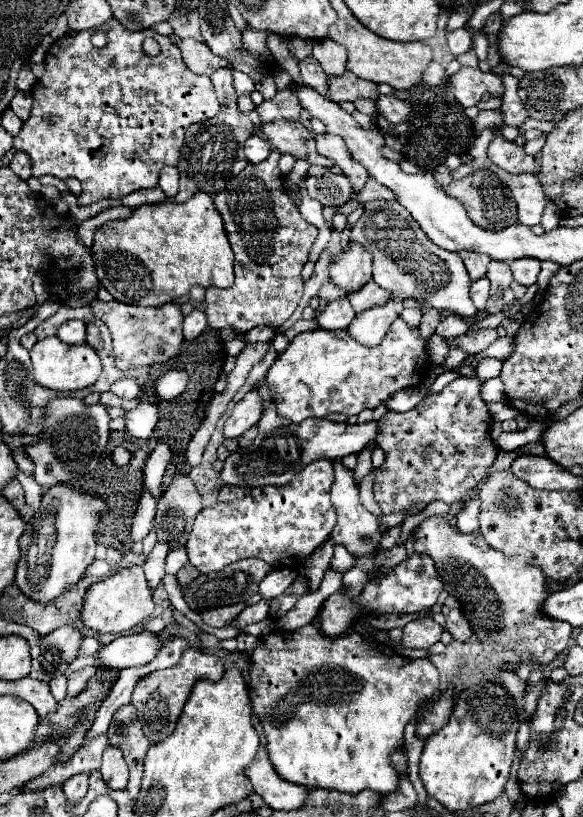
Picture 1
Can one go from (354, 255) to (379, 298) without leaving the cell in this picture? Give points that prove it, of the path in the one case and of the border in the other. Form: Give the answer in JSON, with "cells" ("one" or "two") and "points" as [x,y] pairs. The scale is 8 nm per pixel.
{"cells":"two","points":[[347,295],[351,295],[353,292],[358,292],[361,288],[363,288],[363,286],[366,286],[373,279]]}

